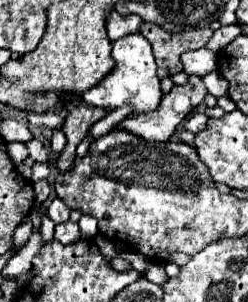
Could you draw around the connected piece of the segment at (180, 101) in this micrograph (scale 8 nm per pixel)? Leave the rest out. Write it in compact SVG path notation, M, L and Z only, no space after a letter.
M190 75L188 77L188 83L186 85L174 85L170 93L166 93L160 101L160 105L150 111L150 113L138 113L138 115L130 115L126 117L122 123L116 125L116 129L120 131L128 131L136 137L142 137L146 141L156 141L156 143L164 143L170 139L170 135L176 131L176 127L180 125L182 119L186 119L198 105L202 105L204 101L204 95L206 95L206 87L202 83L202 79L198 75Z

